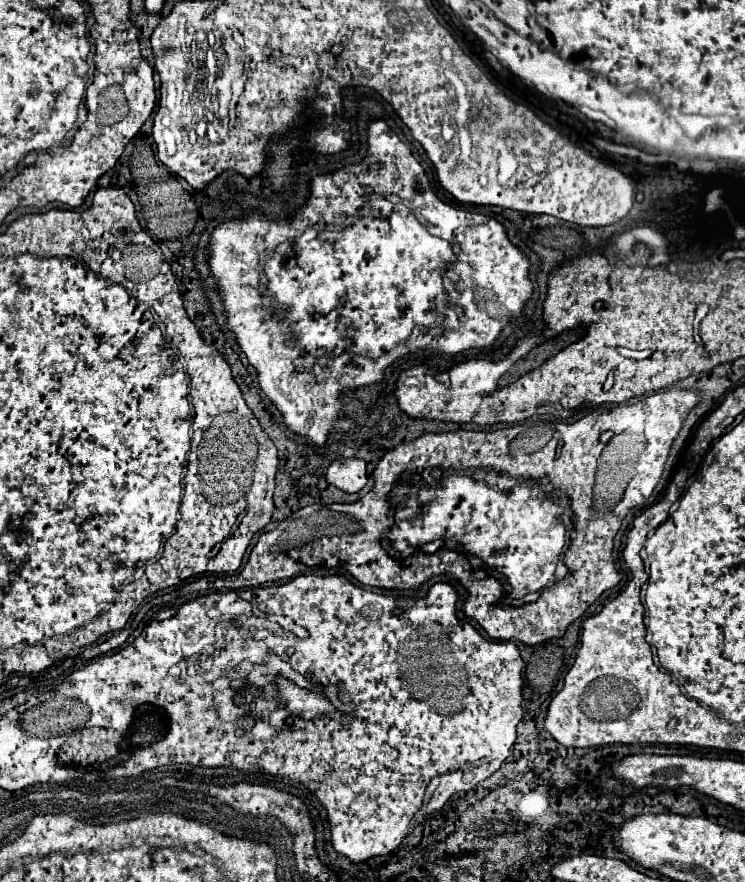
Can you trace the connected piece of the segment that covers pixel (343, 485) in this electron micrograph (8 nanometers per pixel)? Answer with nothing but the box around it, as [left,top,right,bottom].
[326,459,366,493]

